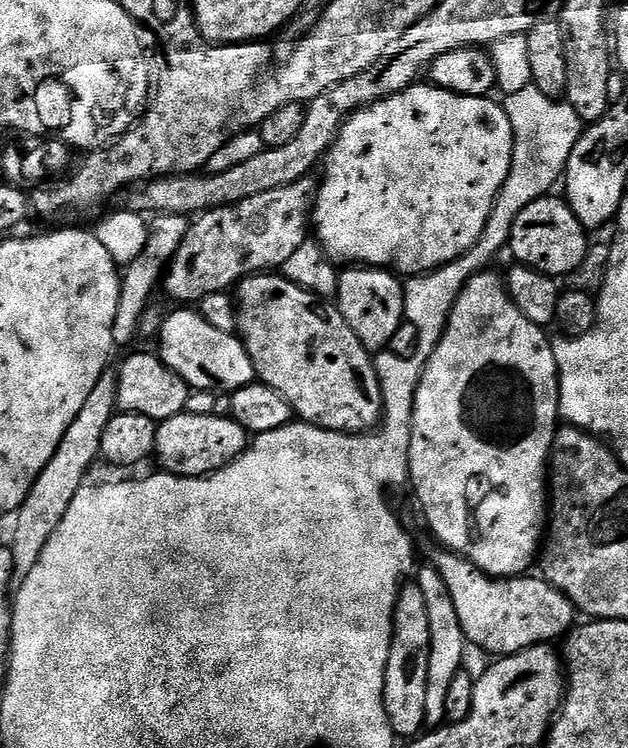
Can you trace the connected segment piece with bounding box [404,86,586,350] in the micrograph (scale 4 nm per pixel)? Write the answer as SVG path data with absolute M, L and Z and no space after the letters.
M529 86L518 93L505 95L502 103L504 105L504 112L512 123L512 133L516 139L516 145L512 151L510 174L498 194L496 205L492 207L492 213L486 222L483 234L480 235L478 242L465 256L459 256L457 260L450 262L446 266L437 268L435 272L425 272L422 276L413 276L404 284L404 314L407 323L418 326L421 345L428 350L435 348L437 342L440 340L440 336L444 332L444 325L448 323L448 319L452 313L452 307L455 306L456 299L460 297L460 292L463 290L465 284L467 284L468 279L475 276L478 272L485 271L491 265L488 263L503 248L505 251L509 247L514 218L518 218L518 214L522 214L522 210L526 210L526 206L530 206L530 202L541 200L555 189L552 188L555 184L557 187L561 183L564 171L568 168L570 154L586 131L585 124L578 118L578 114L574 114L574 110L567 102L563 99L552 100L546 94L542 94L542 90L538 90L535 86Z

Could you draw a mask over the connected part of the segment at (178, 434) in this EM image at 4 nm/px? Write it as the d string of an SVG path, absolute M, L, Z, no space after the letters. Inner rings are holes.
M185 410L174 418L159 421L154 460L169 476L206 476L234 463L249 443L250 434L236 420L227 416L202 418Z

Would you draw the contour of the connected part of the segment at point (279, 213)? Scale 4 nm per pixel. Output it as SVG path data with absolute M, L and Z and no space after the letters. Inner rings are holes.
M305 178L296 184L269 190L267 194L203 213L189 227L184 241L173 254L162 288L174 299L181 300L181 305L192 306L206 298L206 294L235 289L248 276L283 269L286 258L310 236L314 207L314 184L310 181Z

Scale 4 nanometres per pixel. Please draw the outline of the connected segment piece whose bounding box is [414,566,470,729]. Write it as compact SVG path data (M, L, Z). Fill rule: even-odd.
M431 566L417 571L414 582L422 590L422 598L426 601L426 615L430 617L430 670L426 670L426 718L425 725L429 729L438 728L448 720L446 714L446 698L454 678L465 667L464 651L470 648L464 636L462 622L458 622L458 610L454 607L454 598L450 598L450 590L446 586L442 574Z

